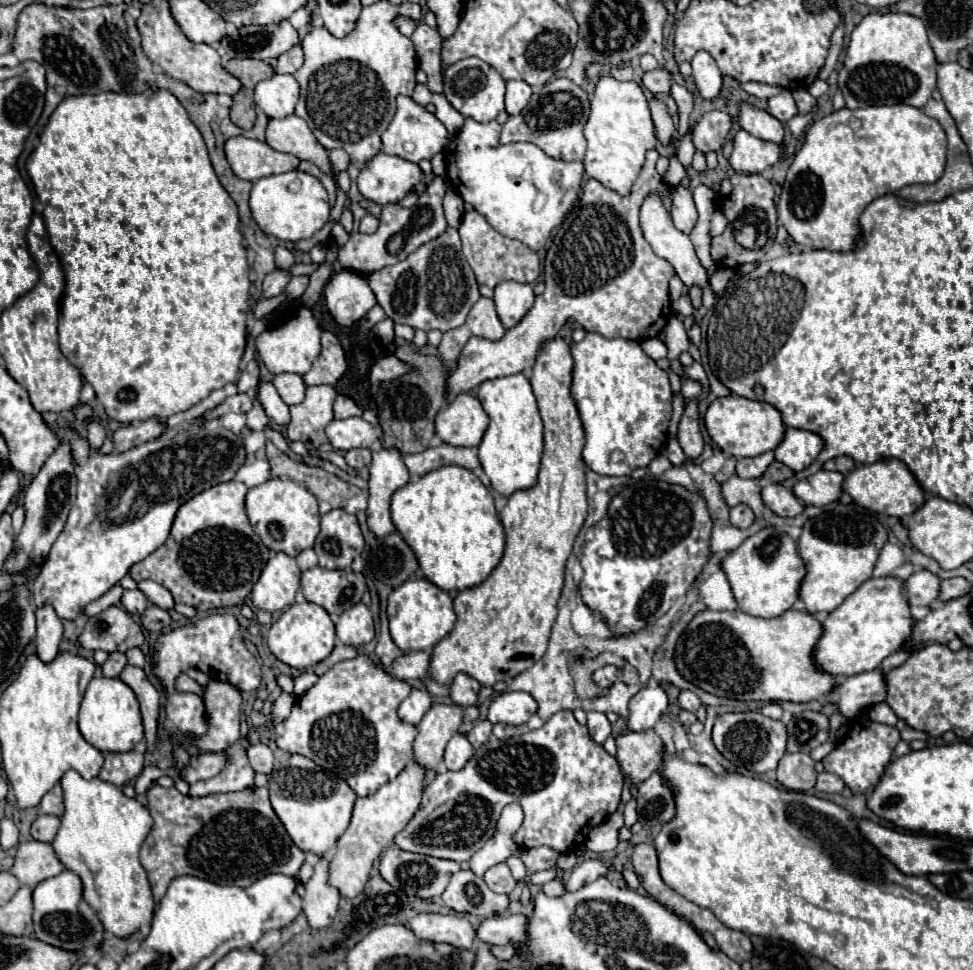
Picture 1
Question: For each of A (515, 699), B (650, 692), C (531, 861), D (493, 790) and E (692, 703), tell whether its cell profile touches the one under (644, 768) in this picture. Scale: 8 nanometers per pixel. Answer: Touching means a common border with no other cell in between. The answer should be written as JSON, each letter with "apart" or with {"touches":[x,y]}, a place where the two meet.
{"A":"apart","B":{"touches":[639,731]},"C":"apart","D":{"touches":[620,767]},"E":"apart"}

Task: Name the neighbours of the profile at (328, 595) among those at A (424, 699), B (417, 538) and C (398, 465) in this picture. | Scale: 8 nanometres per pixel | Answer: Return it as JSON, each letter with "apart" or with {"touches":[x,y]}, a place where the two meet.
{"A":"apart","B":"apart","C":"apart"}

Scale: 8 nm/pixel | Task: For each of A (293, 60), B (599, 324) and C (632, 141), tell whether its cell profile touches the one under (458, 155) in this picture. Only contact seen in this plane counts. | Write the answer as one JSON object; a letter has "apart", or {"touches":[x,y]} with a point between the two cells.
{"A":"apart","B":{"touches":[566,214]},"C":{"touches":[583,168]}}

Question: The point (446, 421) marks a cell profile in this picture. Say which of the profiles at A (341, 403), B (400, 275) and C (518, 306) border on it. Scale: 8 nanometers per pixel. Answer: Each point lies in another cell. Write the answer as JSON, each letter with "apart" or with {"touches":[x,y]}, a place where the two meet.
{"A":"apart","B":"apart","C":"apart"}

